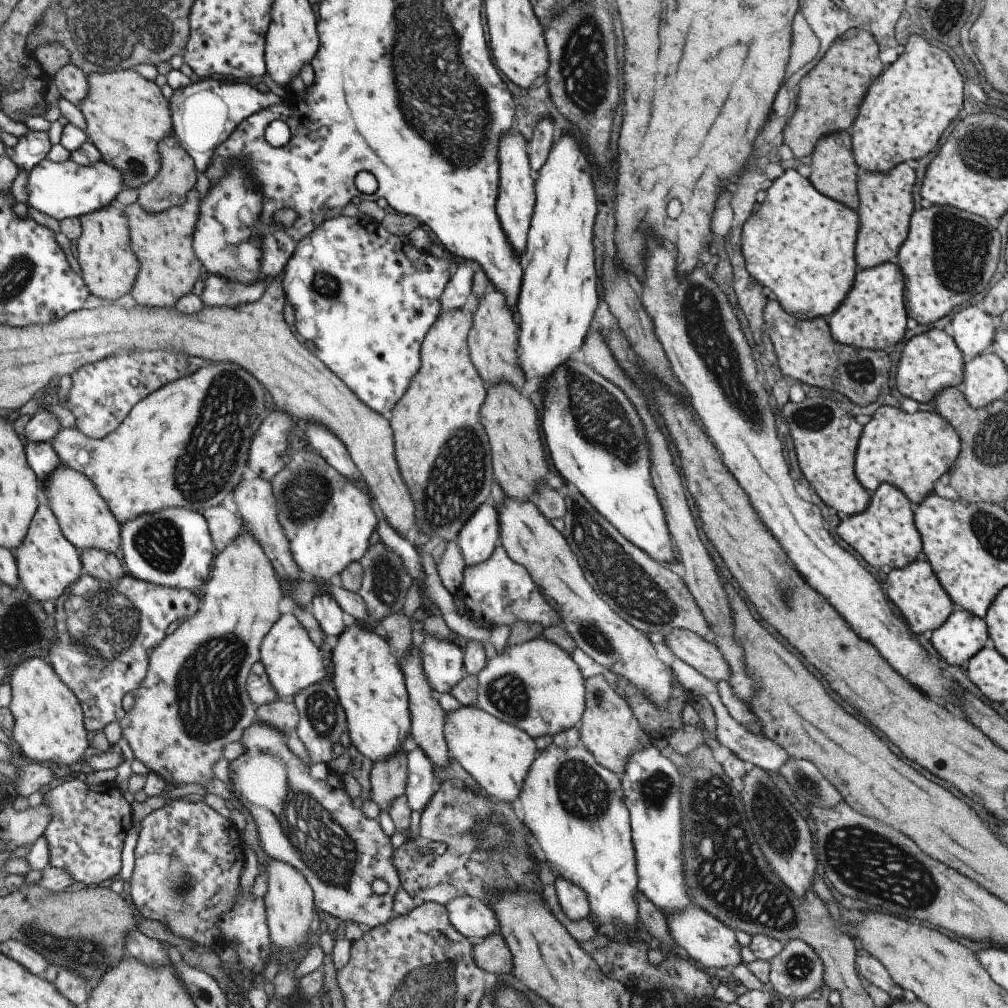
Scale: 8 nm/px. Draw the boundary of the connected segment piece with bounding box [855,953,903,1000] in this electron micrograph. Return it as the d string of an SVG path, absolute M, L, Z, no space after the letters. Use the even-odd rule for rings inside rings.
M869 953L856 956L855 967L858 974L864 976L874 986L878 986L880 990L887 992L893 1000L903 998L902 988L892 980L888 970L874 956Z

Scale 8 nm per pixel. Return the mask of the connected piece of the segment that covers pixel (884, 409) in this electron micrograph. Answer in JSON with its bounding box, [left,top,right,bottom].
[855,406,961,506]

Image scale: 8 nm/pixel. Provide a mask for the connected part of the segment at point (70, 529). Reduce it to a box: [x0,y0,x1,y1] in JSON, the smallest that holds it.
[41,463,121,553]

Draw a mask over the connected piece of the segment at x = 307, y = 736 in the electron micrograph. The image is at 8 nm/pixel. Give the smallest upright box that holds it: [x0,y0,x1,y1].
[293,681,348,766]

